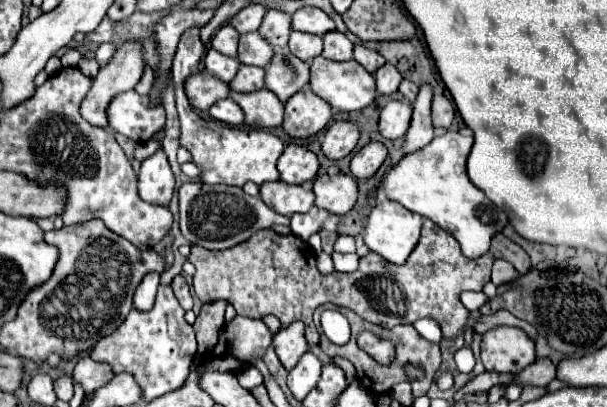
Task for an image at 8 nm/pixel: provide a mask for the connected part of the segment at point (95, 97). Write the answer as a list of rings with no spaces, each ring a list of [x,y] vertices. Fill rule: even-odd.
[[[125,42],[119,46],[119,50],[113,54],[113,58],[99,70],[99,74],[93,78],[93,84],[87,92],[87,96],[83,98],[81,104],[81,116],[91,124],[91,126],[99,126],[99,128],[107,128],[107,106],[113,100],[113,96],[117,96],[119,92],[127,92],[133,90],[135,84],[141,80],[141,70],[143,70],[145,62],[143,62],[143,52],[141,52],[141,44],[137,42]]]

